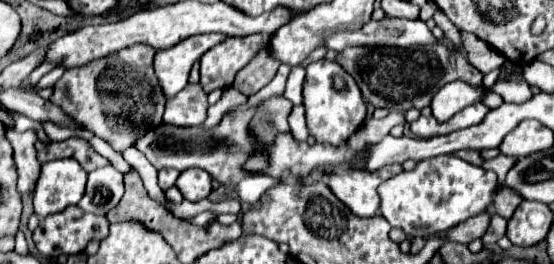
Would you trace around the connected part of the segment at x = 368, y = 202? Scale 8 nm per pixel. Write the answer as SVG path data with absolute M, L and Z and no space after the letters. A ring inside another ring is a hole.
M388 165L374 173L364 171L350 171L344 175L330 175L326 185L346 207L358 217L372 217L378 213L378 185L402 171L400 165Z

